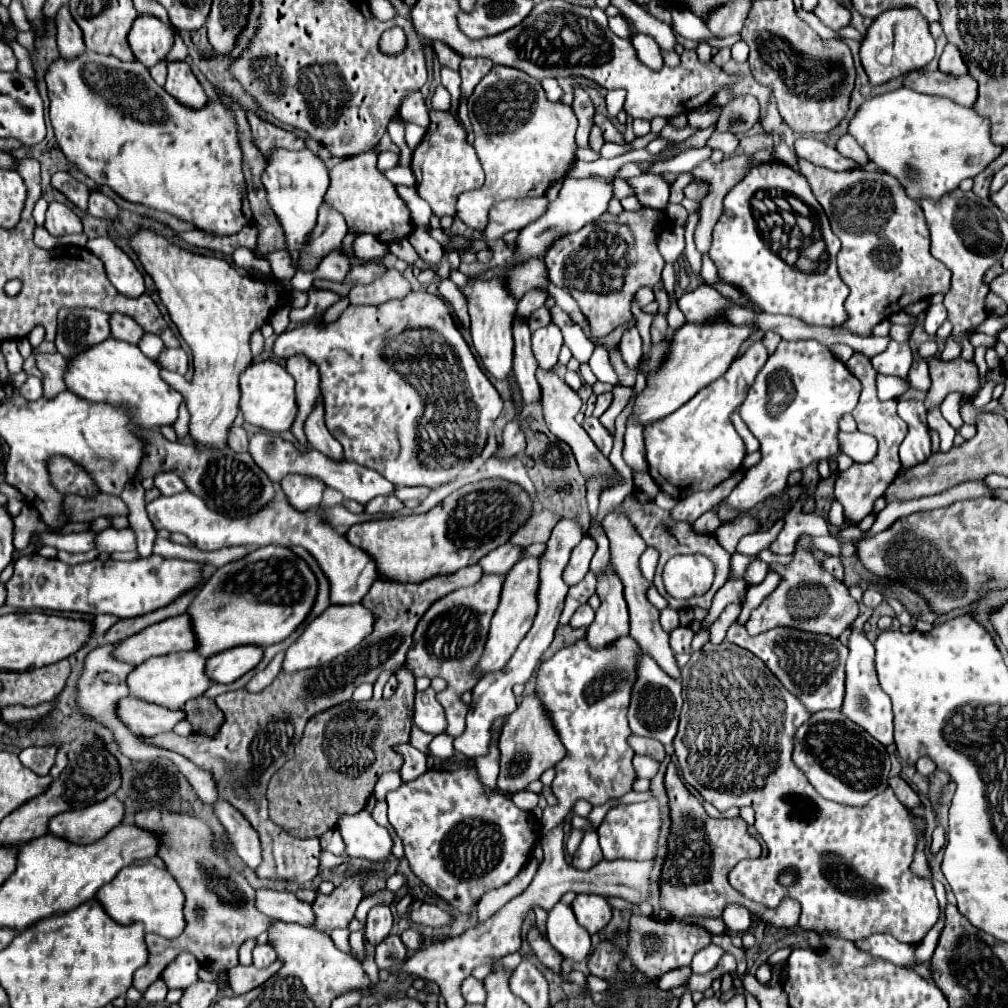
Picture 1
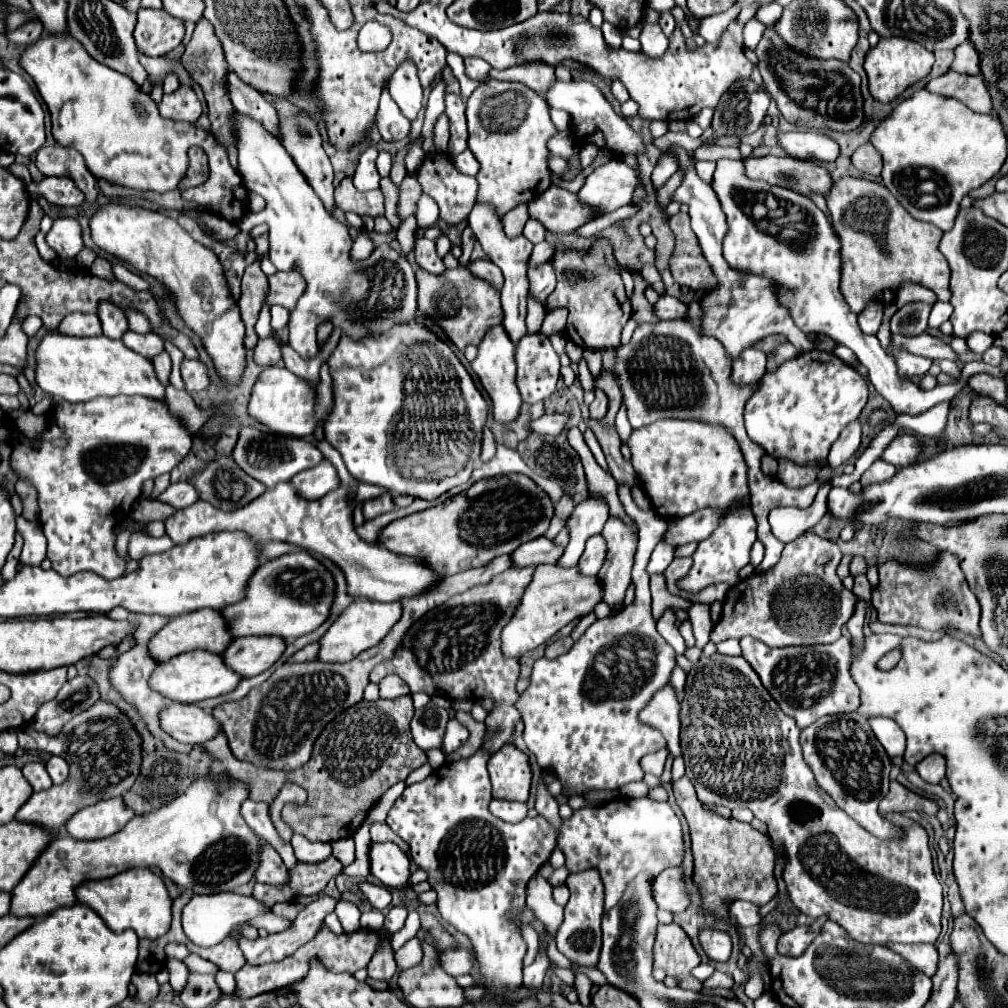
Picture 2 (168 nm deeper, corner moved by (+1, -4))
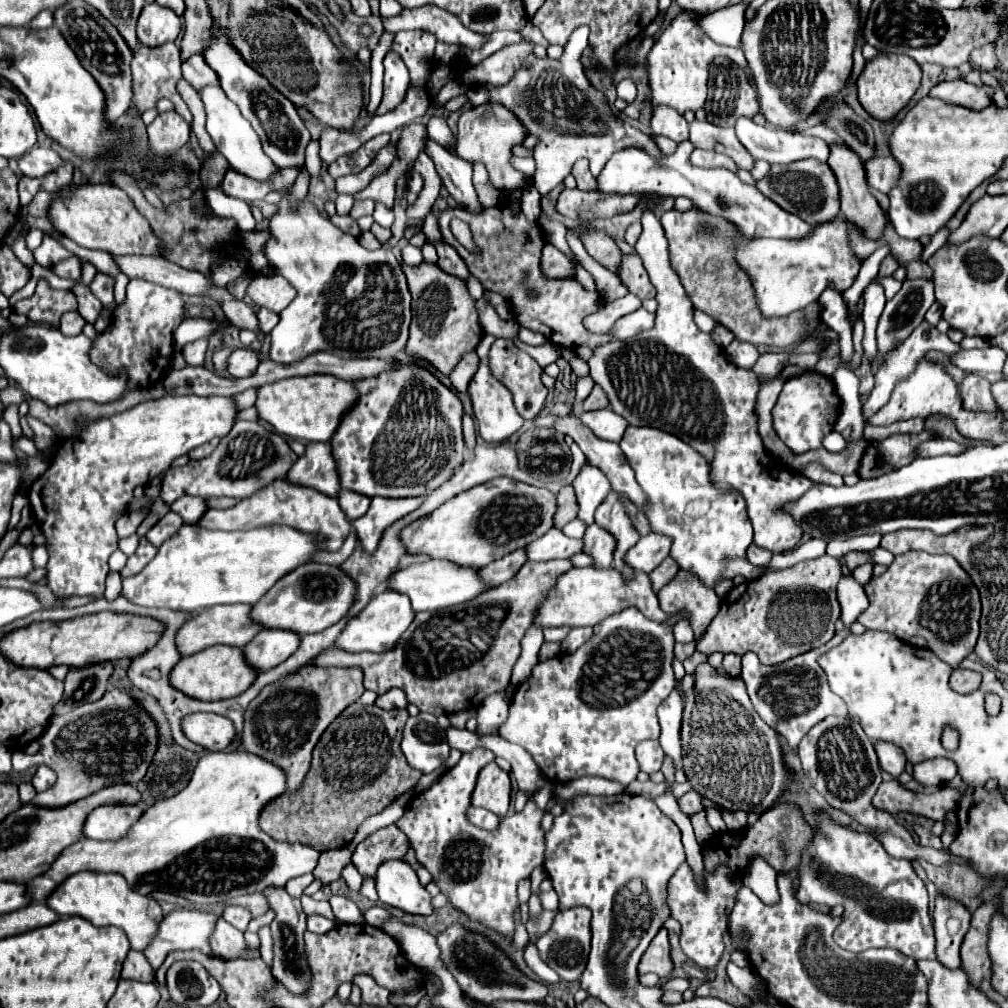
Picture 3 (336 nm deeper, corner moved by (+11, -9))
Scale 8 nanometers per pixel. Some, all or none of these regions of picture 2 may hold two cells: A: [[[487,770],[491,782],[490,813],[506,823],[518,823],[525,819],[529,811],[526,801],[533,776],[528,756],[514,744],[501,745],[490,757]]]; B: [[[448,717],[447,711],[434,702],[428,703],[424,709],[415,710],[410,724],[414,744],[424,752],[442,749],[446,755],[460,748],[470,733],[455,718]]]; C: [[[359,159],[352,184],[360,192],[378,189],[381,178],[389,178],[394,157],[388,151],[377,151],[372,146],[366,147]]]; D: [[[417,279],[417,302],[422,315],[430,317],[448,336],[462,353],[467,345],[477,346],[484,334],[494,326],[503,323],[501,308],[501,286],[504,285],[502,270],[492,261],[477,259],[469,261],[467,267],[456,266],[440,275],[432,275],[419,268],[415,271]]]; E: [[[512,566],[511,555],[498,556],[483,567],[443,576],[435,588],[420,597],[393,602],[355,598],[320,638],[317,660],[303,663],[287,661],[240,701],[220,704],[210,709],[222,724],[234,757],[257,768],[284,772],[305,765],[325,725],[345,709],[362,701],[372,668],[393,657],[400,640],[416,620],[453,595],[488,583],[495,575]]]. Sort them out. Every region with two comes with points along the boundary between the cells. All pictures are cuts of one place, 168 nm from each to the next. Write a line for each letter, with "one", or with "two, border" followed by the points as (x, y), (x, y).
A: two, border (491, 798), (508, 800), (525, 802)
B: two, border (449, 719), (444, 729), (441, 748)
C: two, border (379, 151), (375, 159), (375, 169), (381, 177)
D: two, border (465, 267), (482, 278), (499, 291)
E: two, border (400, 600), (402, 611), (399, 619), (376, 644), (343, 662), (317, 660)

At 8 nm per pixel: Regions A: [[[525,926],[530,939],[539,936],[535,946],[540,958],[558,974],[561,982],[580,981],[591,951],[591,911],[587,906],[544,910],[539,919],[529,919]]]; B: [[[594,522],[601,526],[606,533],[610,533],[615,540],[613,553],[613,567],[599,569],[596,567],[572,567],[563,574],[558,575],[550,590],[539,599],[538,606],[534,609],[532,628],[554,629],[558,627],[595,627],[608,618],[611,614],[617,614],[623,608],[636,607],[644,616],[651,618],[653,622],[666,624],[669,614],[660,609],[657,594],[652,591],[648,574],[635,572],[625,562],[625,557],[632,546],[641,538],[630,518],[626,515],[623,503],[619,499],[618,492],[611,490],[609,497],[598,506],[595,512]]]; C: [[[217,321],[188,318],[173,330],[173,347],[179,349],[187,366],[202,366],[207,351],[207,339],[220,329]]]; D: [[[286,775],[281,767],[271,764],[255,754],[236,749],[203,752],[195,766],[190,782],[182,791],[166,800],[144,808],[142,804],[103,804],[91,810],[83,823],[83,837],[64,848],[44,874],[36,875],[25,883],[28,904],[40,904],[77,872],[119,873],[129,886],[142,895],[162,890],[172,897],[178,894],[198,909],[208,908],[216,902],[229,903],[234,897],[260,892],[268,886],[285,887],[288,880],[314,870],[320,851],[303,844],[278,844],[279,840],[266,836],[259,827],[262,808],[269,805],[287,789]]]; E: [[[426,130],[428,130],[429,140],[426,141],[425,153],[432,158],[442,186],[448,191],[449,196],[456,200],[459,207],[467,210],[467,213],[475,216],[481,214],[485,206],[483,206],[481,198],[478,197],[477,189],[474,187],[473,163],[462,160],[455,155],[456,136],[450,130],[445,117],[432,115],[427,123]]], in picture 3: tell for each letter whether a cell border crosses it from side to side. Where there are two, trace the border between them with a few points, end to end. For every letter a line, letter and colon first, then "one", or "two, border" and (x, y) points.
A: two, border (557, 911), (547, 930), (539, 937)
B: two, border (613, 566), (626, 581), (635, 572)
C: two, border (206, 339), (199, 338), (186, 342), (179, 349)
D: two, border (144, 808), (135, 822), (117, 839), (98, 840), (83, 837)
E: two, border (429, 139), (434, 140), (454, 154)

